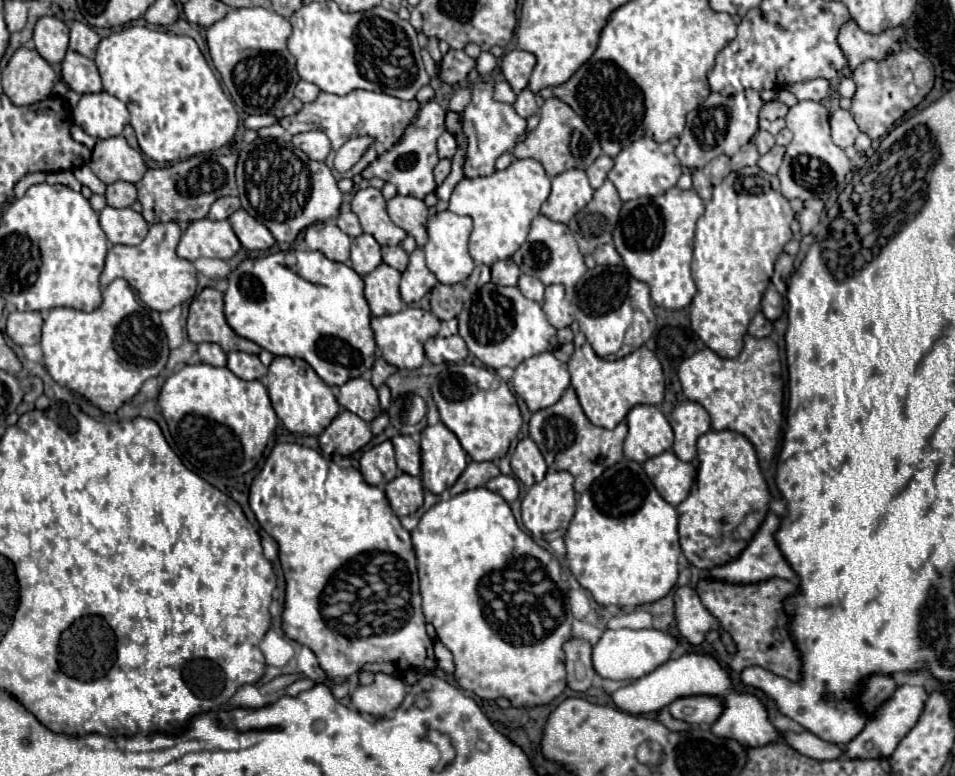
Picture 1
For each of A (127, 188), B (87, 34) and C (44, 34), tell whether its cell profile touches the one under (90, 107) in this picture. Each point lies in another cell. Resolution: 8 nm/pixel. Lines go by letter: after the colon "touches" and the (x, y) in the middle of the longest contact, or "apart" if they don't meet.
A: apart
B: apart
C: apart

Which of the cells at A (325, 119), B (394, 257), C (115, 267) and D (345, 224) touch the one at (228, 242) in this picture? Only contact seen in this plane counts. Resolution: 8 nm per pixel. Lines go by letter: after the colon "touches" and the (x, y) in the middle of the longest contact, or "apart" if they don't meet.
A: apart
B: apart
C: touches (178, 254)
D: apart

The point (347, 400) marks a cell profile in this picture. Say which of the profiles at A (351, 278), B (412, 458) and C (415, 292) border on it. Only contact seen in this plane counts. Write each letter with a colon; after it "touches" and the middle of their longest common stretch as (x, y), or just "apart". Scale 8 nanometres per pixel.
A: touches (349, 379)
B: apart
C: apart

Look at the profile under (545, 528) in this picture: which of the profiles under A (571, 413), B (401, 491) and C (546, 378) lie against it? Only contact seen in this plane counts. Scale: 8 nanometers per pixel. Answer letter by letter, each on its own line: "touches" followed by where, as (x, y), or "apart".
A: touches (570, 473)
B: apart
C: apart

